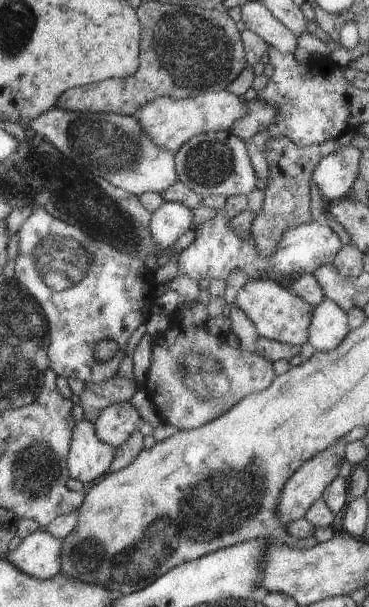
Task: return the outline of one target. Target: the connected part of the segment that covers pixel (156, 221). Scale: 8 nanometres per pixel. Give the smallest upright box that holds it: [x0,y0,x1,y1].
[148,201,191,252]

